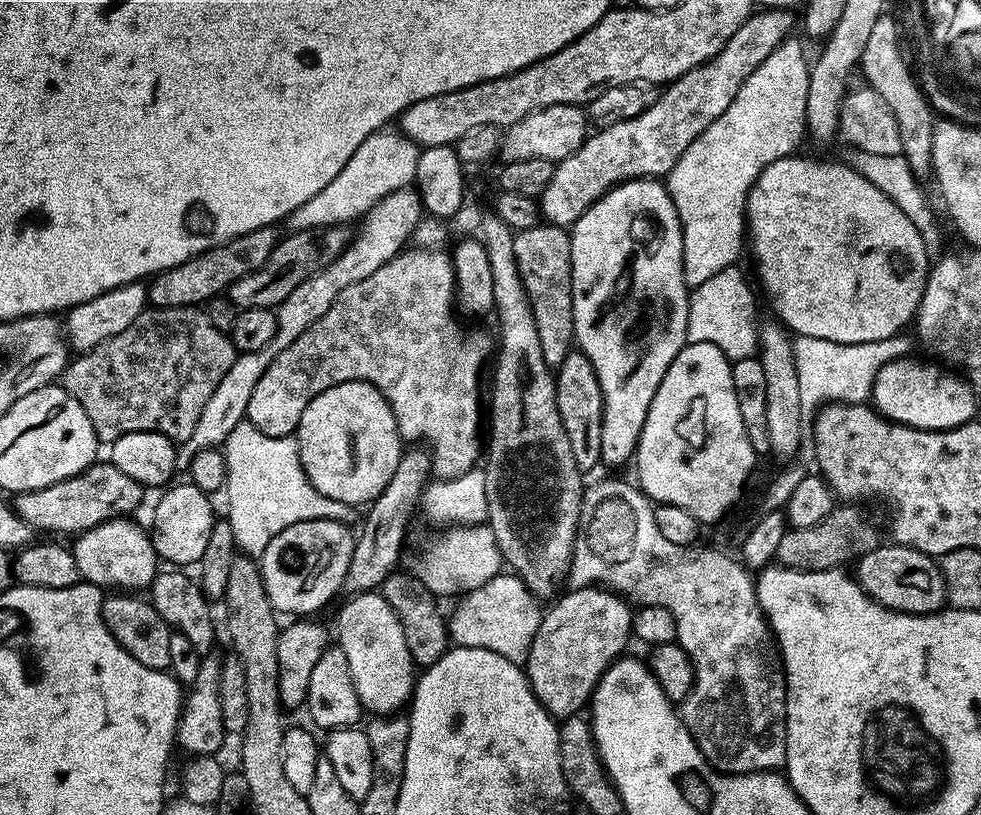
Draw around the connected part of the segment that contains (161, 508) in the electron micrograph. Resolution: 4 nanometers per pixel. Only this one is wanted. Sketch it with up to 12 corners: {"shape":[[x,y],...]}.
{"shape":[[190,482],[159,493],[152,545],[168,566],[199,565],[214,523]]}

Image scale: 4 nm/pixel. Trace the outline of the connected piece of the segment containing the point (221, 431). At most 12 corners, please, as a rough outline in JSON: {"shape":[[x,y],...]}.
{"shape":[[412,186],[364,214],[347,249],[276,309],[262,350],[237,355],[177,469],[245,423],[270,362],[342,290],[386,266],[424,215]]}

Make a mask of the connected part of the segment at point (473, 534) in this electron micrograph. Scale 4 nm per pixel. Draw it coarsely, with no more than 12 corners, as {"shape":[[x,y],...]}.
{"shape":[[487,523],[448,526],[424,552],[433,596],[463,594],[501,575]]}

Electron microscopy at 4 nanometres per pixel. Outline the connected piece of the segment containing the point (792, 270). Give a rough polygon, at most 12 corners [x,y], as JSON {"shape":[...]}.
{"shape":[[793,154],[748,192],[779,323],[878,342],[930,257],[843,162]]}

